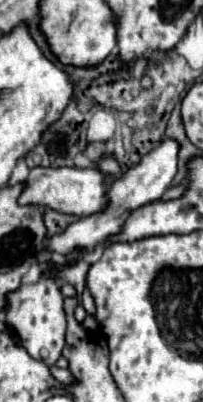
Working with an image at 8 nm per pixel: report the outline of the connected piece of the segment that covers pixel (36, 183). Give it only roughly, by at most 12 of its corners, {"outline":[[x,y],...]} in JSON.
{"outline":[[32,168],[20,204],[88,216],[104,208],[94,168]]}

